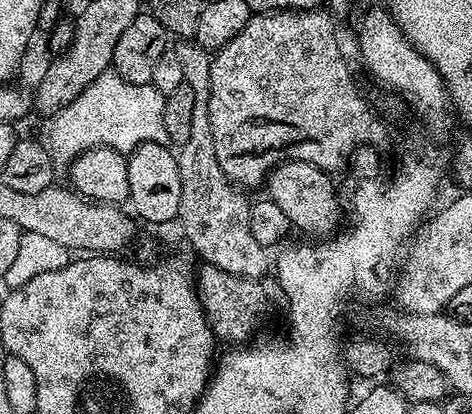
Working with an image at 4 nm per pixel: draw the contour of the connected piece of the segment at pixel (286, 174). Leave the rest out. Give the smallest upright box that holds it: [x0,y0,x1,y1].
[266,161,341,239]

